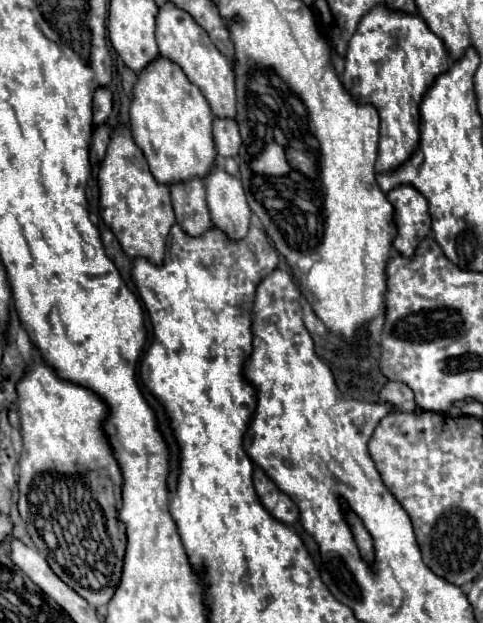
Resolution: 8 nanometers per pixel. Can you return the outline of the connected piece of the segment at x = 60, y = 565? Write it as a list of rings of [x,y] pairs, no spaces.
[[[39,363],[25,373],[25,377],[17,385],[17,393],[19,393],[19,407],[21,407],[19,417],[21,417],[21,437],[23,437],[23,451],[19,457],[19,513],[21,513],[21,517],[25,517],[29,537],[33,539],[35,547],[39,549],[39,553],[45,557],[45,561],[49,563],[49,567],[55,571],[55,575],[61,581],[67,581],[67,585],[71,585],[71,589],[75,589],[91,605],[95,605],[95,607],[107,605],[117,589],[117,583],[121,577],[121,567],[123,567],[123,555],[125,555],[125,525],[119,523],[123,477],[121,477],[121,469],[119,469],[117,461],[113,459],[111,447],[101,431],[101,423],[103,423],[101,419],[107,417],[107,405],[93,391],[59,379],[55,375],[55,371],[49,369],[45,363]]]

